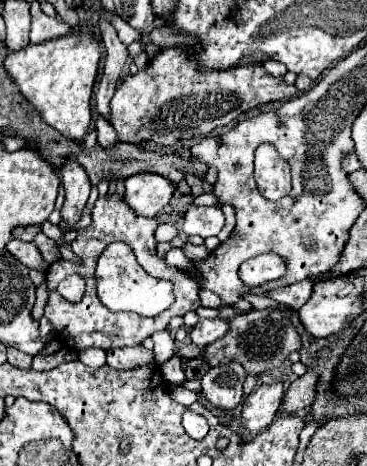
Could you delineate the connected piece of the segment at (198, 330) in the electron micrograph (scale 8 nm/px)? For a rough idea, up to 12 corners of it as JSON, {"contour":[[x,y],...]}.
{"contour":[[200,318],[190,330],[196,346],[222,338],[228,324],[222,318]]}

